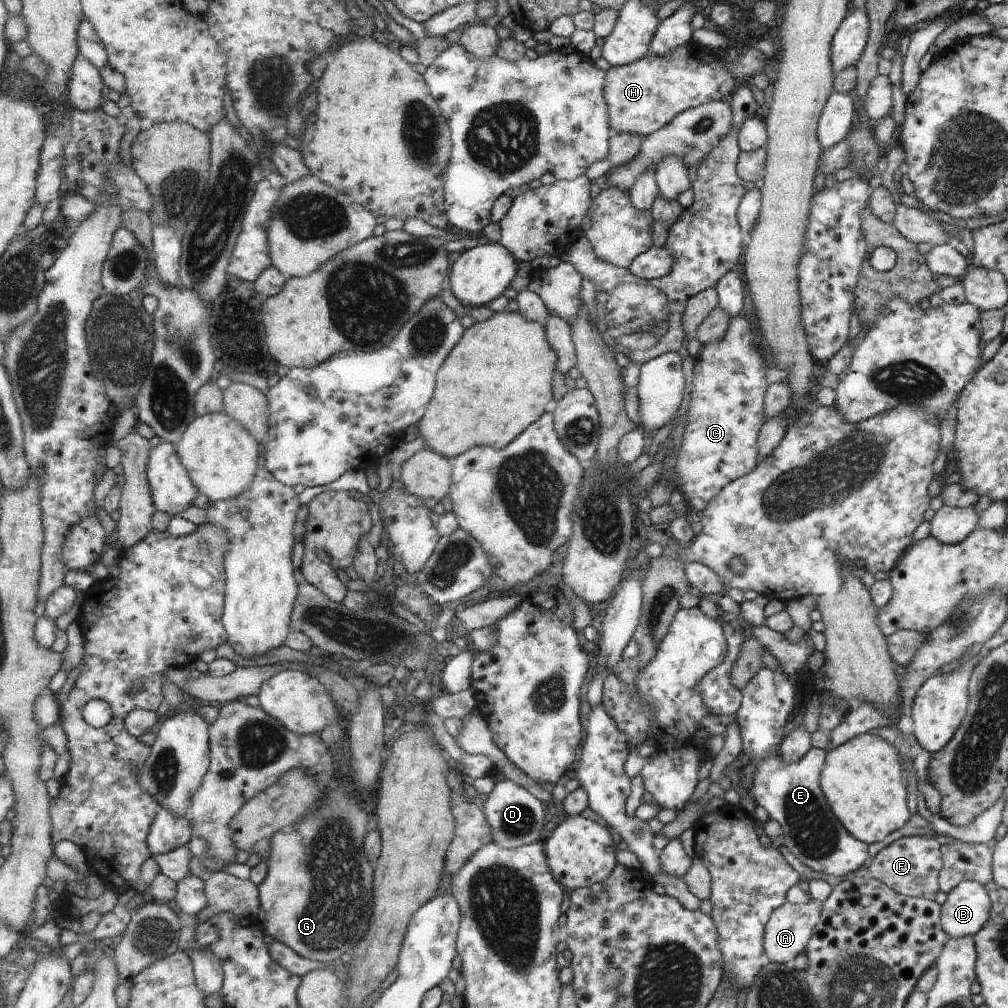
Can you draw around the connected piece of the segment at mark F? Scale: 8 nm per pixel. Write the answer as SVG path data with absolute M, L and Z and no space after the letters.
M925 836L898 838L882 848L870 862L870 875L886 884L892 891L906 897L921 897L933 901L939 893L938 876L941 870L941 845L937 839Z

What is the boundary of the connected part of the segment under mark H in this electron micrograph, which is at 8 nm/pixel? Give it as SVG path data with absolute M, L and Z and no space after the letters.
M692 40L687 46L684 46L681 50L670 55L657 55L652 57L648 54L643 60L633 63L632 65L625 66L611 66L607 71L607 86L606 86L606 98L608 107L611 108L611 128L615 133L629 133L639 136L646 136L647 138L653 136L656 132L663 130L666 126L669 126L680 114L690 111L692 108L704 105L711 101L718 101L719 99L727 99L727 97L735 90L734 79L732 79L728 72L721 66L721 63L713 56L714 50L706 47L700 47L698 43Z

